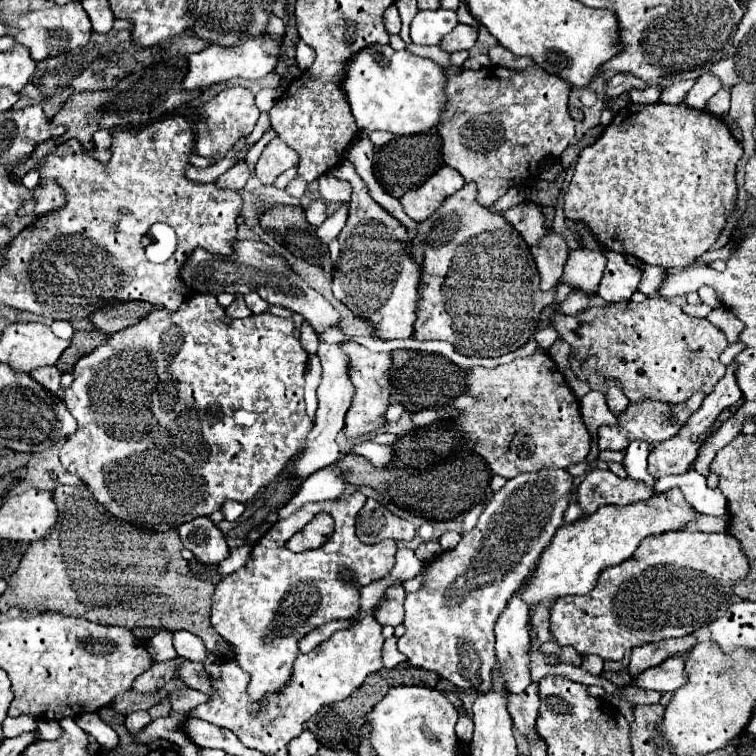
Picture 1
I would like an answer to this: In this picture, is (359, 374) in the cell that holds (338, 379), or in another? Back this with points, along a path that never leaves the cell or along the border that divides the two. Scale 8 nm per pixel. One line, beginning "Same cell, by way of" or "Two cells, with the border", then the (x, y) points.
Two cells, with the border (341, 343), (342, 351), (346, 354), (349, 361), (348, 375), (354, 386), (354, 398), (346, 413), (345, 427), (343, 429)

